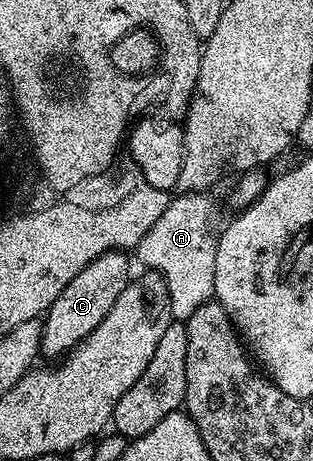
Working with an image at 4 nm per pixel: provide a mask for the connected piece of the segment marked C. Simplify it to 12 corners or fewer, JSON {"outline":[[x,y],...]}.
{"outline":[[132,257],[93,258],[42,317],[44,357],[66,356],[132,283]]}

